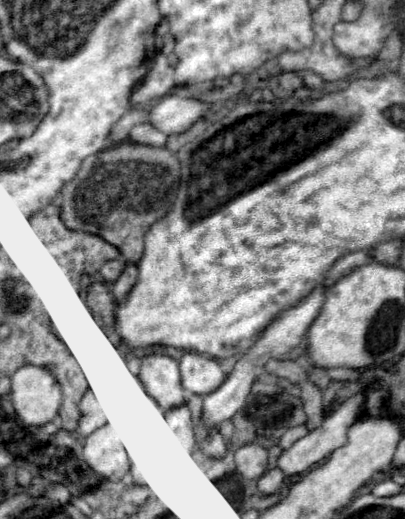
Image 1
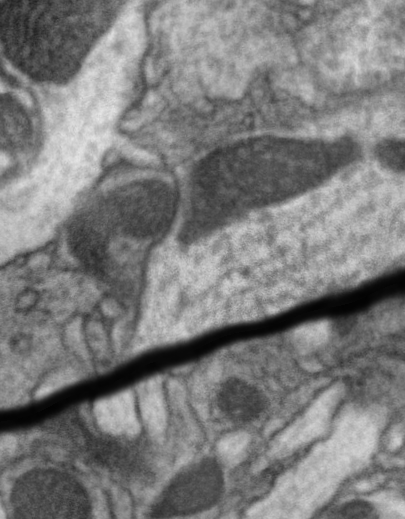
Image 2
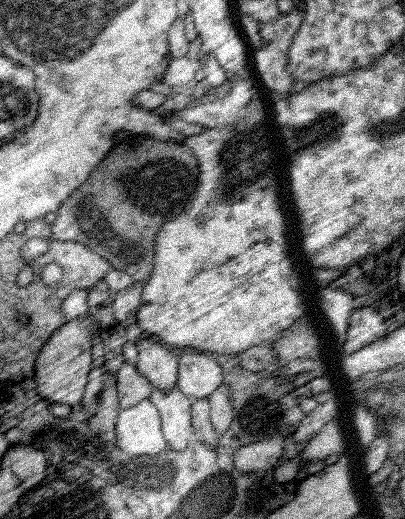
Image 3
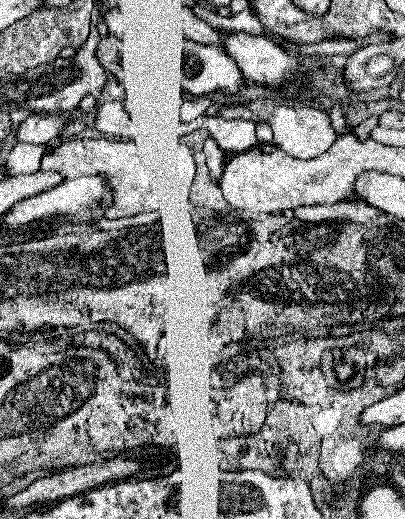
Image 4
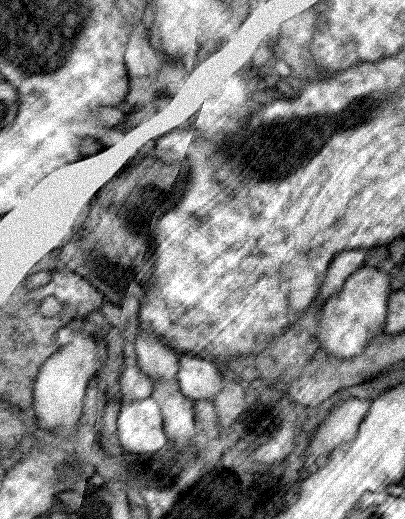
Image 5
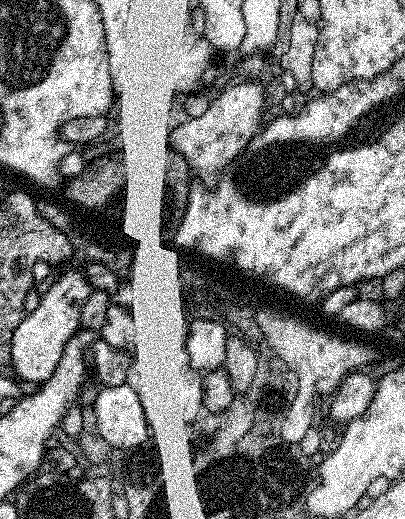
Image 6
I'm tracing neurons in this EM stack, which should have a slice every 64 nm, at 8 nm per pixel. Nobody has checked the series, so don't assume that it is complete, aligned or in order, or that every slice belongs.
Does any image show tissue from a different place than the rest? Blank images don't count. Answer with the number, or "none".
4

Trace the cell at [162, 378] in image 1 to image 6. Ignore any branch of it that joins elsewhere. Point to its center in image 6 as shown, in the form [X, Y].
[121, 330]

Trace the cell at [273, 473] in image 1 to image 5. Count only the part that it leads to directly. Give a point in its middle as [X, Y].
[294, 465]

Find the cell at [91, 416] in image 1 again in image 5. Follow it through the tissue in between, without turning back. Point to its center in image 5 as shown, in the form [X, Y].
[137, 386]

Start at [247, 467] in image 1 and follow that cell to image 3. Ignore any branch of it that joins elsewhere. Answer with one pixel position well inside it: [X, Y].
[261, 456]

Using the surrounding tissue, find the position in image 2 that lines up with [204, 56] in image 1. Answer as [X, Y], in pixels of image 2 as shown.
[194, 84]

